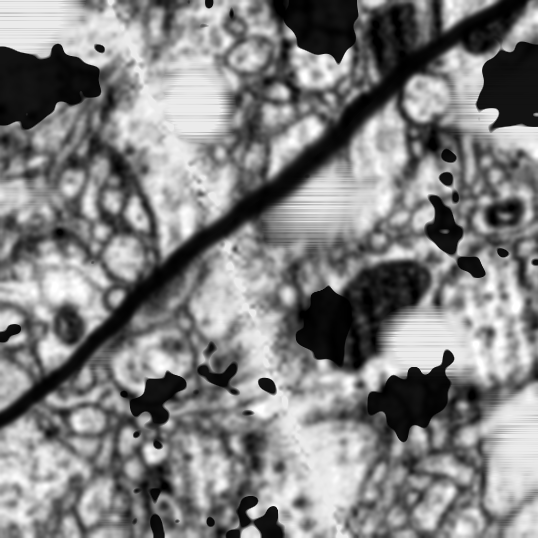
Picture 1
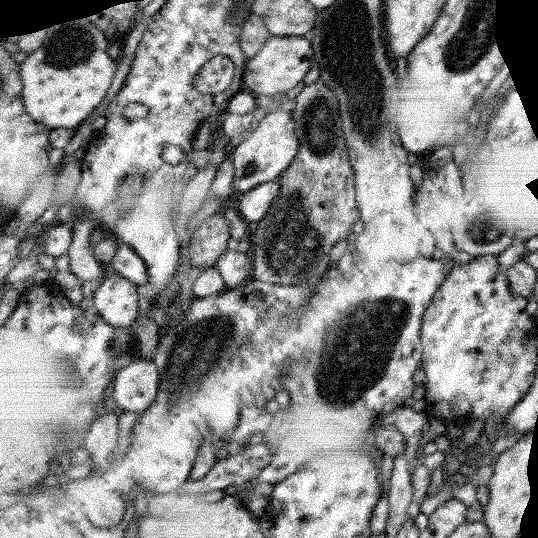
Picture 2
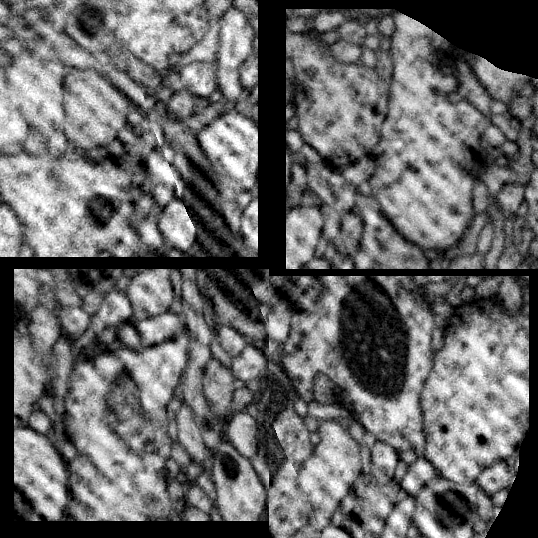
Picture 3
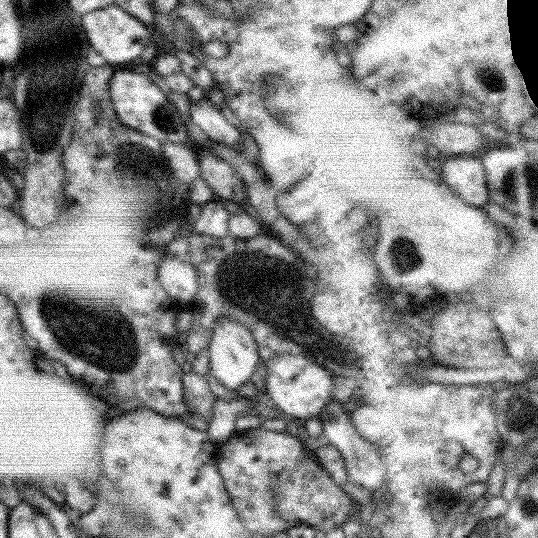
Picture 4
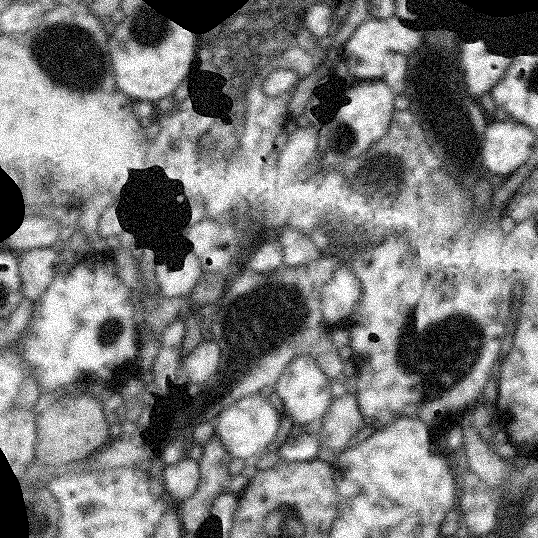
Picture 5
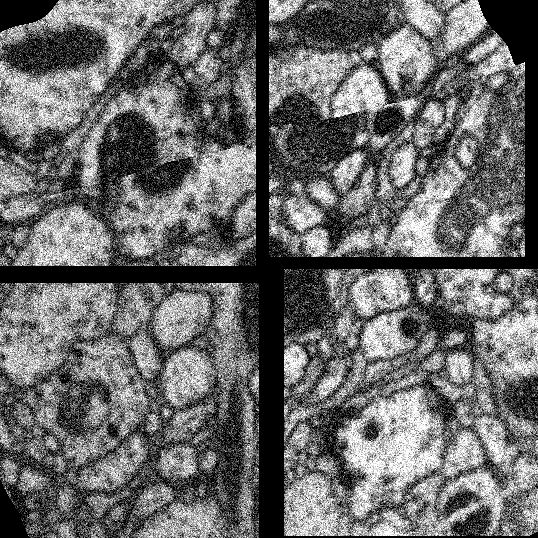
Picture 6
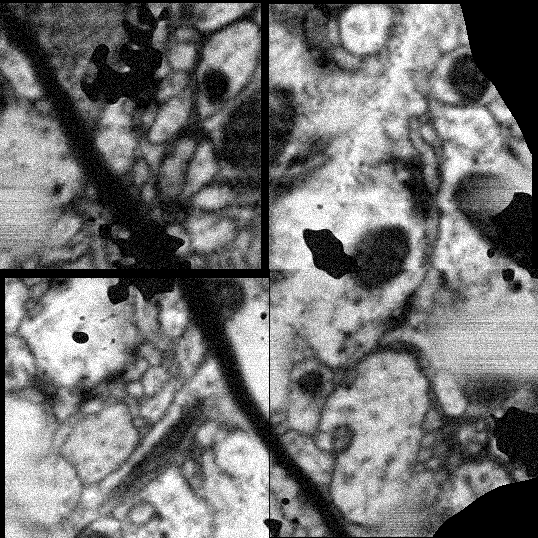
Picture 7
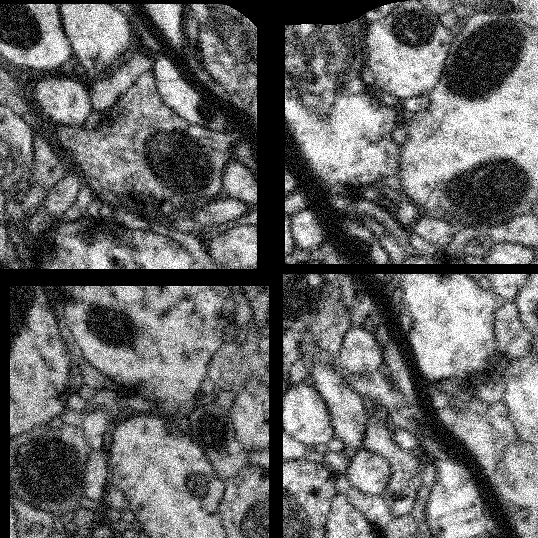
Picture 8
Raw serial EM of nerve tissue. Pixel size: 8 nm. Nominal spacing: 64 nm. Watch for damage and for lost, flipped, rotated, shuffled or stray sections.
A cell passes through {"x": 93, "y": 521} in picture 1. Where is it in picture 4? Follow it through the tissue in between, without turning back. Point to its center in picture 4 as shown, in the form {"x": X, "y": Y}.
{"x": 361, "y": 461}

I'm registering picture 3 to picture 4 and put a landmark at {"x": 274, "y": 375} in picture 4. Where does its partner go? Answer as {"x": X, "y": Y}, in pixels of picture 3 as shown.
{"x": 250, "y": 170}

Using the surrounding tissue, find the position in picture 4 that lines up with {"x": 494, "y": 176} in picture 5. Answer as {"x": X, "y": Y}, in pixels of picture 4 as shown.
{"x": 16, "y": 154}

